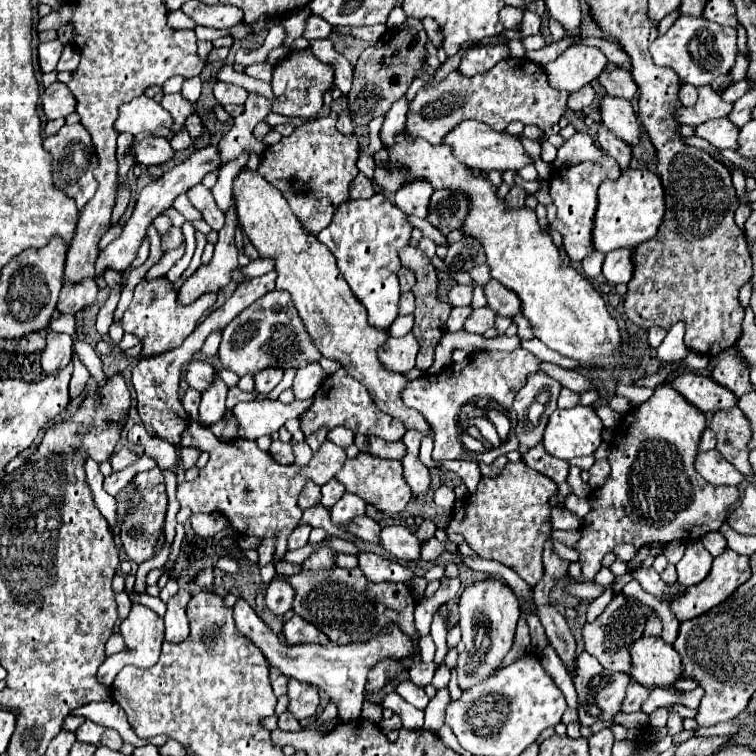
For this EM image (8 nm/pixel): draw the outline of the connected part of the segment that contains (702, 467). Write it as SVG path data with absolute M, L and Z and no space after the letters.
M716 449L696 455L696 471L714 487L740 485L744 481L744 475L736 473L736 469L732 469L732 465L716 453Z

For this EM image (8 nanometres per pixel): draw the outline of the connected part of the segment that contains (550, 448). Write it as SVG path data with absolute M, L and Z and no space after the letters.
M594 407L556 409L544 431L544 449L558 459L592 455L602 443L602 421Z

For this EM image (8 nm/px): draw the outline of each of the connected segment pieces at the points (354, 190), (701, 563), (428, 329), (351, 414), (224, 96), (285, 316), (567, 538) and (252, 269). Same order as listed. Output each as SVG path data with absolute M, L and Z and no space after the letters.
M358 173L358 177L350 185L350 199L370 199L374 195L374 183L368 181L364 173Z
M692 541L692 543L688 543L682 561L676 563L678 581L680 581L684 587L690 587L690 585L696 585L696 583L704 581L706 575L710 573L712 559L714 559L714 557L704 549L702 541Z
M404 247L400 249L400 261L404 267L408 267L414 275L416 275L416 283L412 287L412 293L416 297L416 311L414 311L414 329L412 333L416 335L416 339L420 341L420 353L416 359L416 367L418 369L428 369L434 363L434 349L440 343L442 335L446 333L446 319L452 313L452 305L448 301L440 301L438 299L438 273L436 267L424 259L424 253L418 247Z
M338 369L336 373L332 373L332 375L326 377L324 385L314 395L312 405L298 417L298 421L300 421L300 429L302 429L302 433L306 437L310 437L312 433L316 433L322 427L326 427L330 431L330 429L340 427L340 425L352 429L354 433L382 437L384 441L398 441L406 433L406 429L404 429L404 425L400 421L396 421L394 417L388 417L386 413L382 413L380 409L376 409L370 393L368 393L368 389L360 381L348 377L344 373L344 369Z
M218 81L214 85L214 97L218 99L220 105L244 105L246 99L248 99L248 91L244 87L238 87L238 85L230 85L230 83L222 83Z
M274 289L254 301L252 307L244 309L236 321L230 321L222 331L222 343L218 349L218 357L224 369L234 371L238 377L256 375L268 367L280 369L302 369L310 363L318 363L322 353L316 351L312 337L308 335L288 291Z
M580 529L576 531L556 530L551 532L551 540L558 540L570 548L578 542L578 539L580 539Z
M256 259L250 265L242 267L240 271L242 271L242 281L250 281L254 277L260 277L260 275L272 271L272 261L260 261L260 259Z

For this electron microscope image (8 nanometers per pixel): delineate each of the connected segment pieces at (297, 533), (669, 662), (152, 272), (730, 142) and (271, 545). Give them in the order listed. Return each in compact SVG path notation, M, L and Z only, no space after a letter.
M298 525L294 531L292 531L292 537L288 539L288 549L294 551L294 549L300 549L308 543L308 535L310 535L312 527L310 525Z
M642 637L632 645L632 679L650 689L668 689L676 695L682 695L674 687L682 679L680 655L674 647L666 645L660 637Z
M185 244L178 249L174 249L168 253L165 253L160 261L155 264L147 273L147 279L155 279L162 275L166 275L169 269L182 258L185 253Z
M712 119L712 121L696 127L696 135L710 141L718 149L726 149L726 147L736 149L738 133L740 133L740 129L730 119Z
M271 537L270 539L262 540L259 547L257 548L259 556L258 565L262 567L272 562L274 551L275 551L275 541L273 537Z

